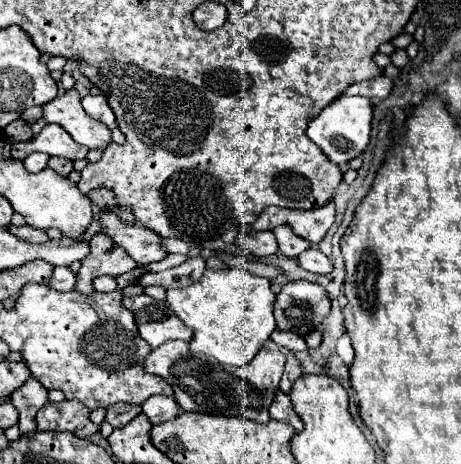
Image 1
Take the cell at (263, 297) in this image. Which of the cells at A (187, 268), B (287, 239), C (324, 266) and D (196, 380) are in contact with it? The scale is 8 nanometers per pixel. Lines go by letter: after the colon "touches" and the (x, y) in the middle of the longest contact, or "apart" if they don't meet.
A: touches (188, 285)
B: apart
C: apart
D: touches (220, 361)

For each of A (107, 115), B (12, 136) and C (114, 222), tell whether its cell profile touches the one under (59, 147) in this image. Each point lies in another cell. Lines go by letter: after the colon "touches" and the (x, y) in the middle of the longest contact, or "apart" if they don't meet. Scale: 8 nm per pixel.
A: apart
B: touches (22, 141)
C: apart

